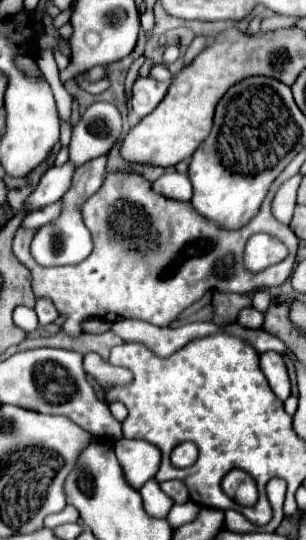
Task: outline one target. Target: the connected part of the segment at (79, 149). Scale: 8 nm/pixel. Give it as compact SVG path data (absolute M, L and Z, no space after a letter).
M93 103L73 127L69 161L79 167L93 157L105 155L121 135L121 115L113 103Z

